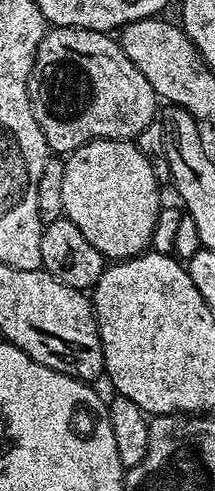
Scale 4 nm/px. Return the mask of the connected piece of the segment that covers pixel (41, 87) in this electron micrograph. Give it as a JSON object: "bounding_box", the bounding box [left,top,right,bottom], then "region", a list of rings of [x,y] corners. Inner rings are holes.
{"bounding_box":[27,26,156,153],"region":[[[52,26],[43,36],[33,61],[31,76],[27,82],[27,92],[37,125],[45,137],[48,148],[55,153],[70,153],[91,143],[94,139],[134,140],[145,129],[145,125],[156,122],[155,90],[145,81],[145,73],[125,57],[118,38],[105,31],[81,29],[80,27]]]}

